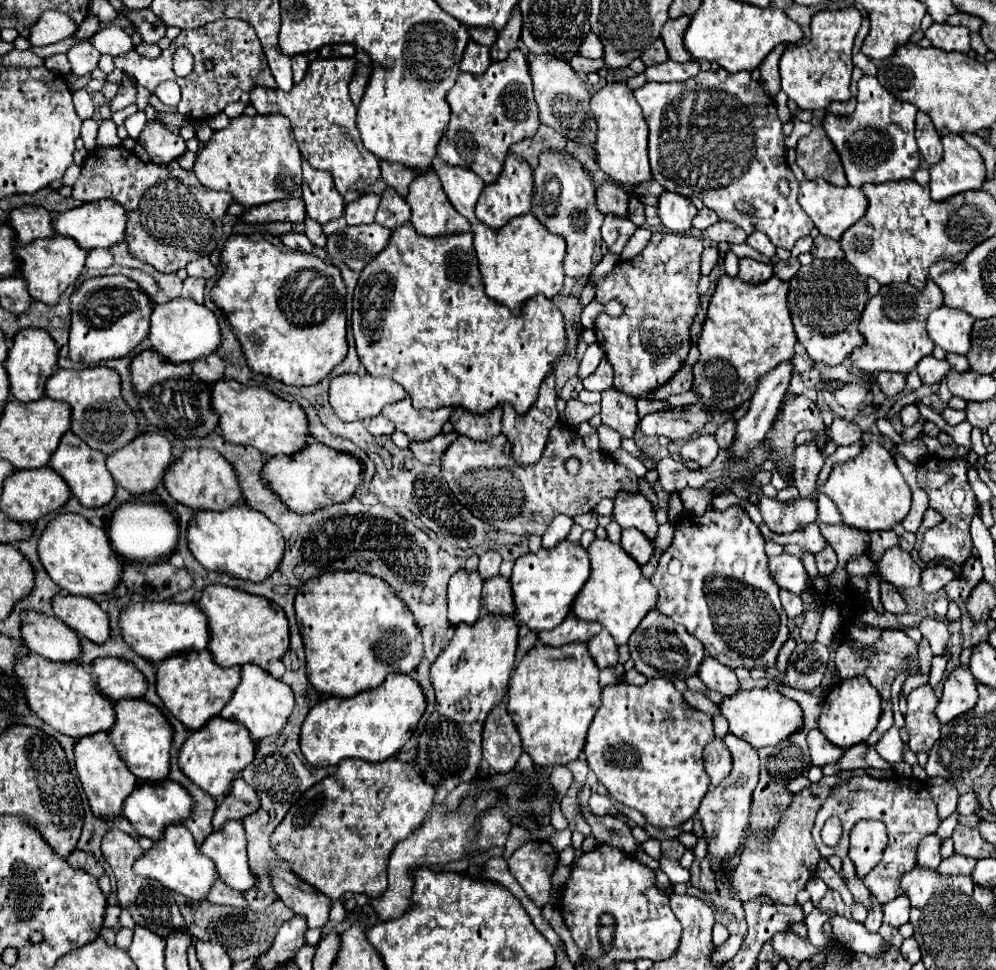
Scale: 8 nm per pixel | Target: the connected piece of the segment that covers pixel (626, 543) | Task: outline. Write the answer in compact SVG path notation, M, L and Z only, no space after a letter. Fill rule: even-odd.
M624 528L622 530L622 538L620 538L620 546L638 562L638 564L646 564L652 556L652 542L642 534L636 532L636 528Z

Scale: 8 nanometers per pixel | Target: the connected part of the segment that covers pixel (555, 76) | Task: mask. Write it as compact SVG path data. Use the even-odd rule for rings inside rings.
M528 56L528 60L530 60L528 62L530 76L534 82L534 98L536 98L538 110L540 110L540 122L558 130L566 140L594 148L596 120L588 106L590 92L588 92L586 82L582 82L578 78L578 74L572 70L572 66L568 62L556 60L552 56Z

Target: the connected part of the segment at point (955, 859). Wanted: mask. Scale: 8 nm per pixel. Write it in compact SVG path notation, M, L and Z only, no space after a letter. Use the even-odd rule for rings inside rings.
M954 852L952 856L942 860L942 864L938 866L938 872L940 874L972 874L976 862L978 862L976 858Z

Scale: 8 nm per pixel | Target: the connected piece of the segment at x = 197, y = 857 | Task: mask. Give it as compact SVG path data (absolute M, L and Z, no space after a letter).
M184 824L168 826L164 830L164 838L154 842L154 846L136 862L136 872L158 880L166 888L170 888L170 890L174 890L174 892L178 892L194 902L206 900L208 892L212 890L214 880L218 878L216 864L198 850L192 832Z

